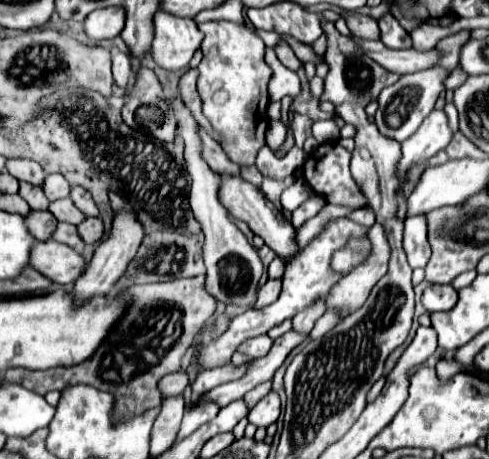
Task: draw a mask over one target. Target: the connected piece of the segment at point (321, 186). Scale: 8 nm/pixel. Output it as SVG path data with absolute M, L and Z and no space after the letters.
M323 143L313 153L307 155L303 165L303 177L309 183L309 187L317 195L321 195L327 203L349 207L349 209L363 209L369 205L369 201L355 185L355 179L349 173L349 161L351 161L351 153L345 147L341 147L339 143Z

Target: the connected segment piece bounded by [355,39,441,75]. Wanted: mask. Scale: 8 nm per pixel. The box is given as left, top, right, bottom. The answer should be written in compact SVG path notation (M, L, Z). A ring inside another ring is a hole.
M355 39L357 45L369 53L373 61L385 67L391 73L415 73L421 69L429 69L439 63L441 53L437 49L417 51L417 49L389 49L381 41L363 41Z

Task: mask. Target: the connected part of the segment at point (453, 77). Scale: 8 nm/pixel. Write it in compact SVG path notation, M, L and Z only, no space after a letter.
M457 67L457 69L451 71L451 75L447 77L447 81L445 81L445 89L457 89L461 83L467 81L467 77L469 77L469 75L465 75L465 71Z

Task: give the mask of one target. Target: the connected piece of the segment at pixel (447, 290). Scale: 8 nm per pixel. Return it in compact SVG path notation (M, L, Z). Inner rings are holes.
M433 283L423 291L421 297L423 307L433 313L433 311L449 311L455 307L457 303L457 291L451 285L441 285L441 283Z

